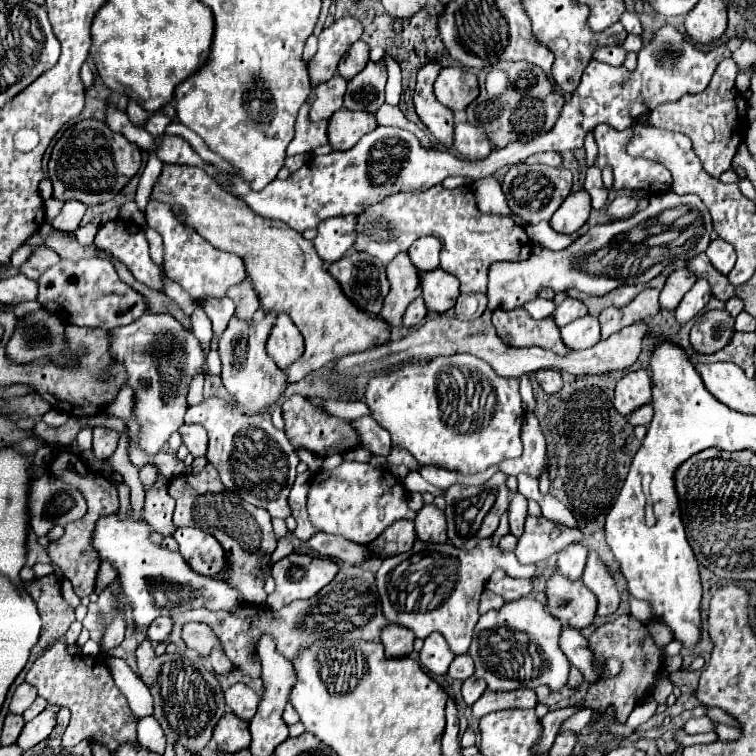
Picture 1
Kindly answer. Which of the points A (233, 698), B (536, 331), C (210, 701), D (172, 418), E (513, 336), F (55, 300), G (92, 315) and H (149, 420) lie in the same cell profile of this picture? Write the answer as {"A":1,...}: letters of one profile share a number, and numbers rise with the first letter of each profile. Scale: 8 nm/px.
{"A":1,"B":2,"C":3,"D":4,"E":2,"F":5,"G":5,"H":4}

